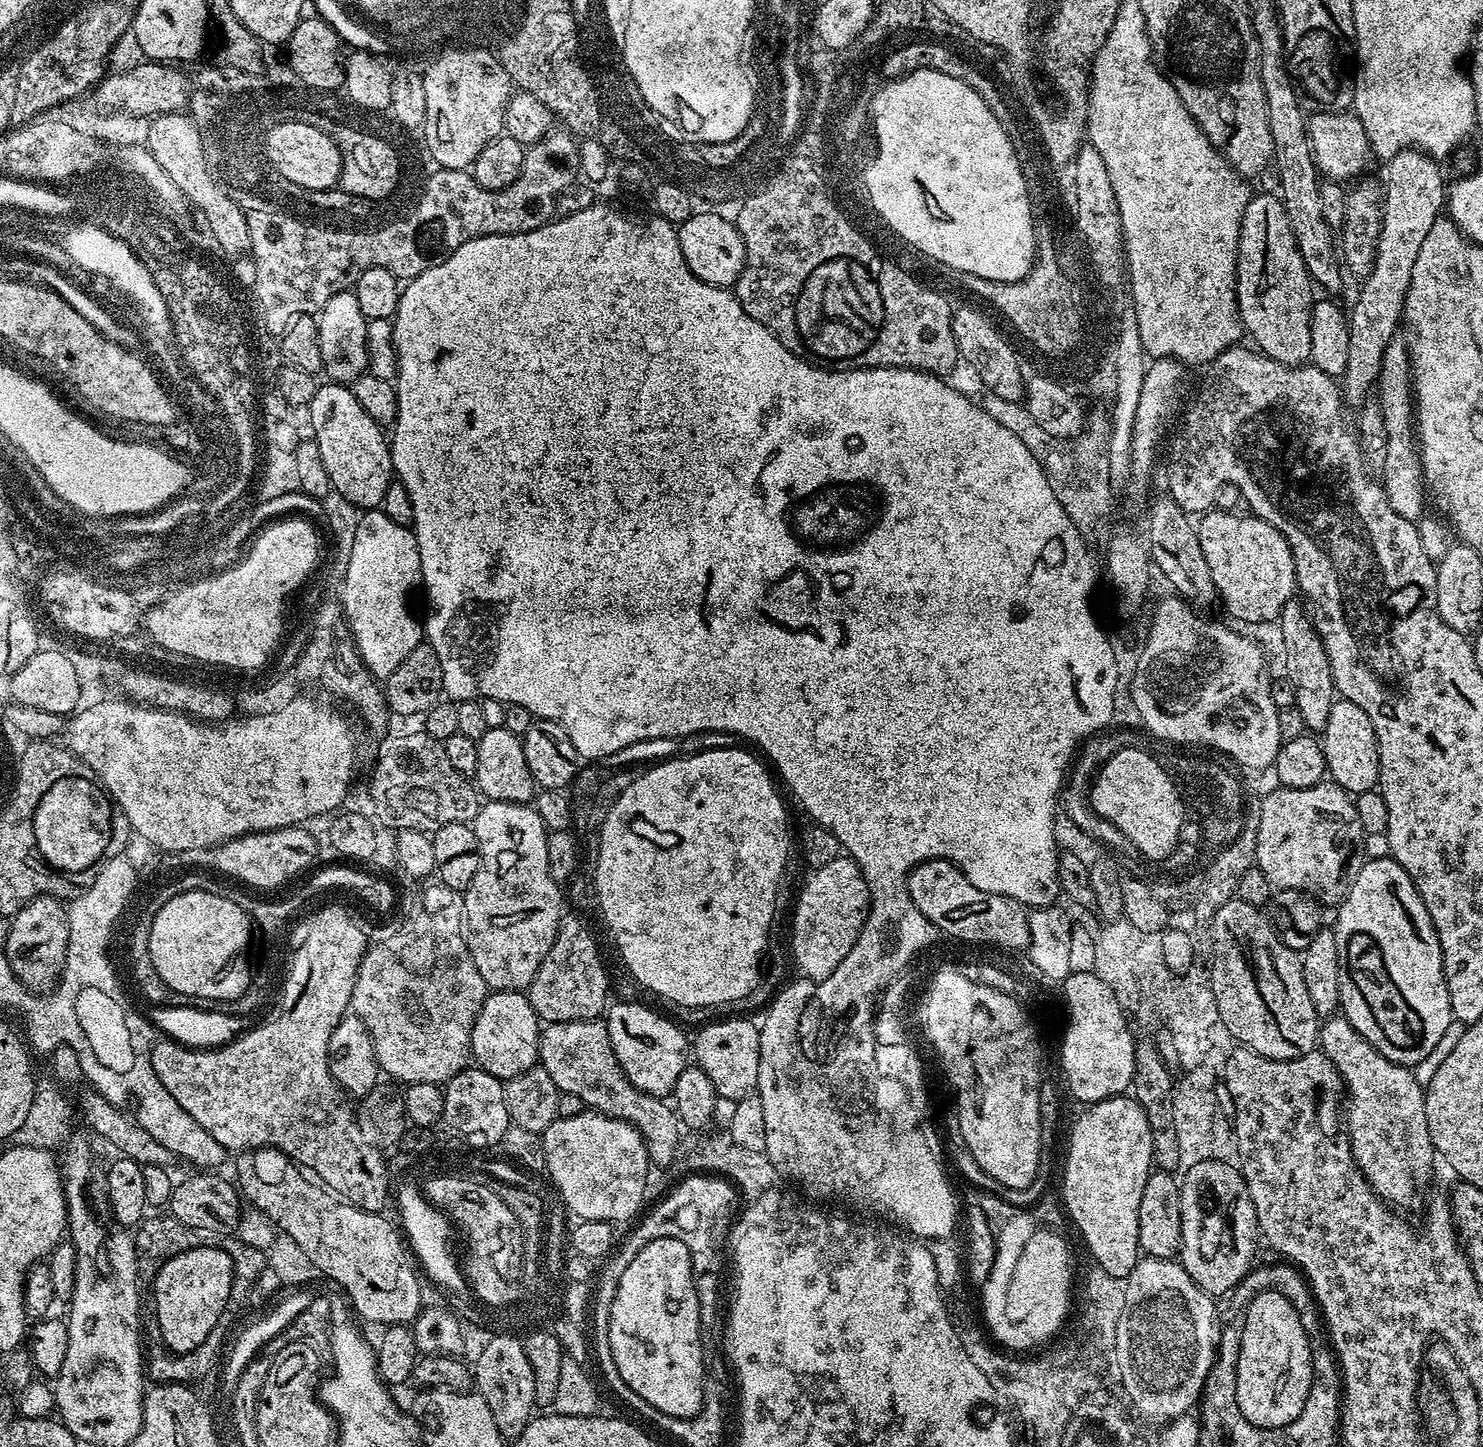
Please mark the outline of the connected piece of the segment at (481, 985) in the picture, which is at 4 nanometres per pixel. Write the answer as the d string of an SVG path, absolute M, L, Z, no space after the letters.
M428 882L423 886L425 888L420 892L420 904L413 906L412 913L404 920L404 925L393 936L388 936L385 940L378 941L377 944L376 941L369 943L368 951L365 952L360 963L358 978L354 984L351 1011L364 1023L366 1030L370 1030L370 1038L374 1042L374 1054L376 1060L380 1063L380 1071L389 1081L399 1082L404 1086L410 1084L438 1084L443 1086L447 1084L450 1078L458 1075L463 1068L469 1067L472 1060L474 1022L482 1010L484 1000L490 989L488 983L482 978L482 974L478 974L478 966L474 966L468 944L464 941L464 894L458 890L450 890L450 886L439 882Z

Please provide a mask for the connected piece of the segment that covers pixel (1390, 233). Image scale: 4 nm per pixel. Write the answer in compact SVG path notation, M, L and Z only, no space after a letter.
M1407 148L1399 152L1384 165L1382 179L1382 207L1380 237L1376 247L1376 261L1360 288L1360 301L1350 308L1350 355L1342 377L1342 395L1345 405L1360 406L1369 399L1368 391L1373 391L1380 378L1382 358L1388 344L1397 335L1396 327L1401 327L1404 318L1404 303L1408 287L1418 262L1418 250L1430 234L1430 226L1441 219L1446 204L1446 183L1441 165L1420 152L1417 148Z

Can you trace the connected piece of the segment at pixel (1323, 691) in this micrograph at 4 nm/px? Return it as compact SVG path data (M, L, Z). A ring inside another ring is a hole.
M1296 598L1286 602L1278 627L1280 640L1284 643L1284 672L1292 683L1292 696L1296 699L1294 707L1301 714L1309 733L1323 733L1326 718L1330 718L1330 710L1337 702L1338 693L1330 670L1330 658L1326 658L1326 650L1322 646L1322 638L1312 625L1307 607Z

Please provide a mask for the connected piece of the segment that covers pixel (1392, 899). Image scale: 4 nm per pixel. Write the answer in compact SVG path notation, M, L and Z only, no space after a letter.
M1387 855L1377 860L1365 859L1352 889L1340 901L1336 912L1336 945L1338 946L1338 982L1340 983L1339 1011L1376 1050L1390 1062L1415 1066L1438 1046L1446 1028L1452 1022L1450 994L1444 977L1440 943L1430 914L1418 894L1416 884Z

